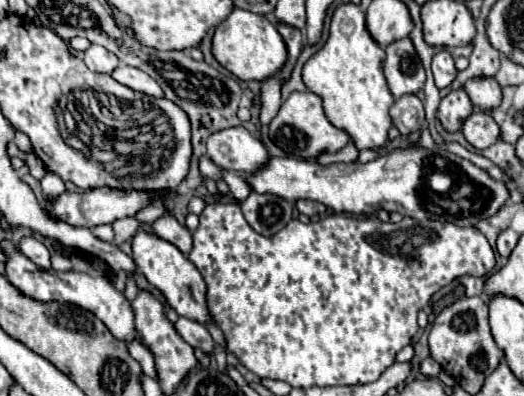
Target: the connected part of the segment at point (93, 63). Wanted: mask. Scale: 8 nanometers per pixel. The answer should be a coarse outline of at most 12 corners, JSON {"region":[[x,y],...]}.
{"region":[[101,45],[83,57],[91,71],[111,73],[119,61]]}

